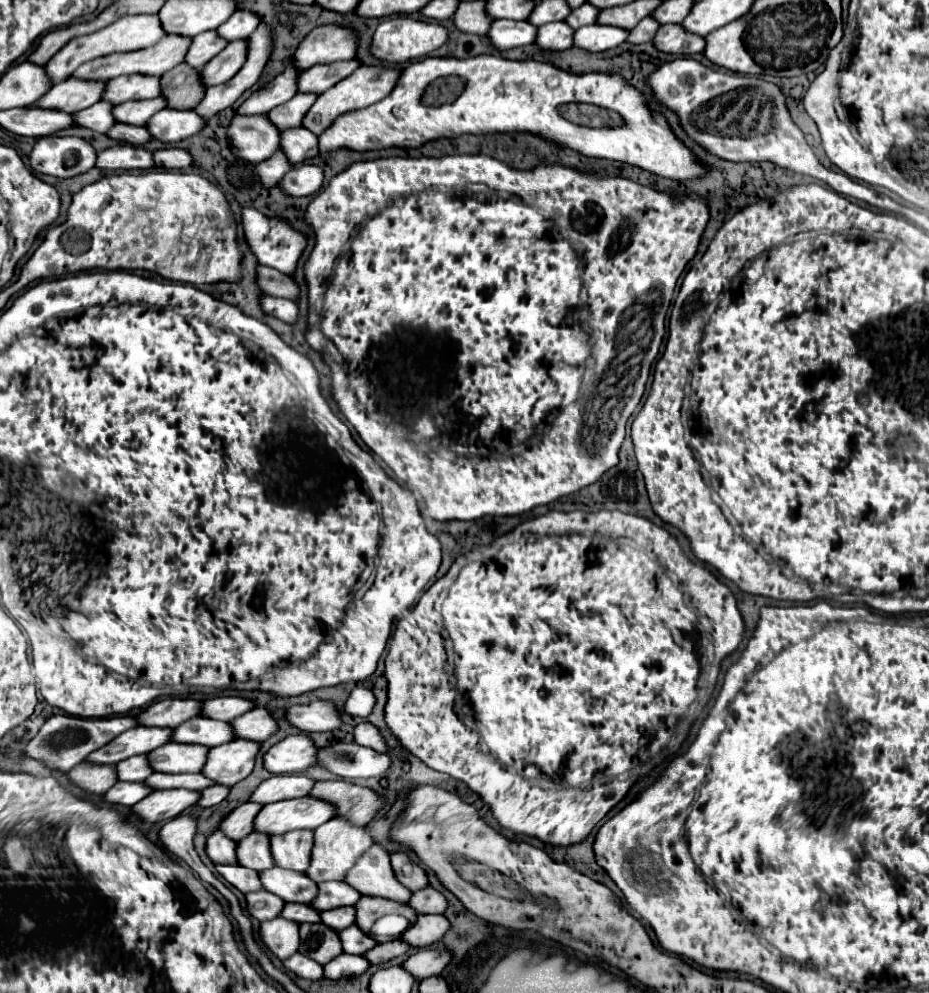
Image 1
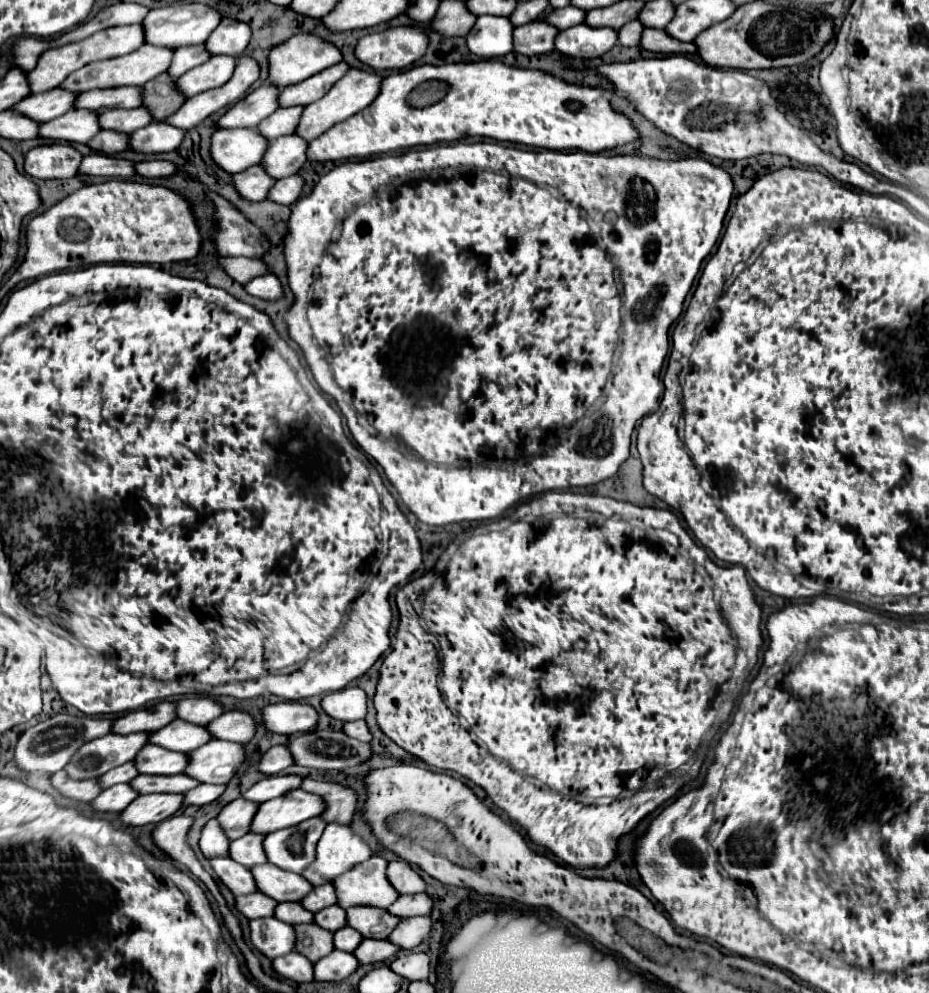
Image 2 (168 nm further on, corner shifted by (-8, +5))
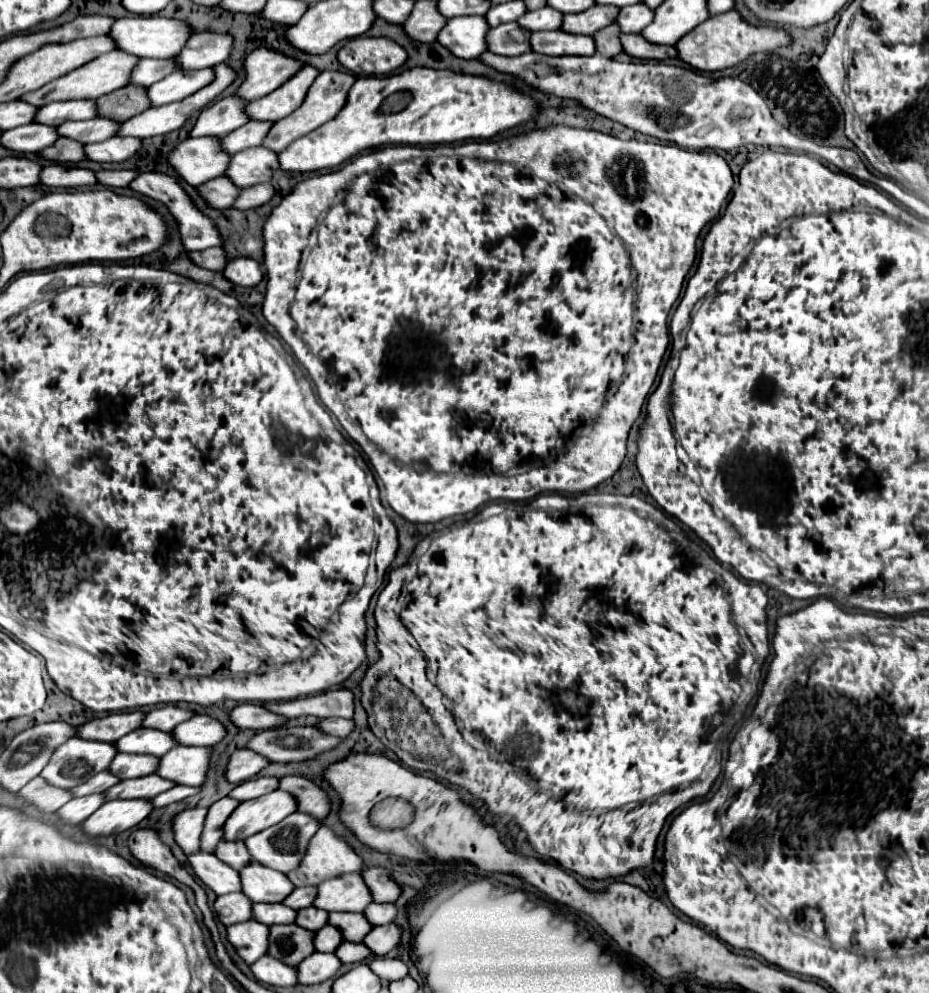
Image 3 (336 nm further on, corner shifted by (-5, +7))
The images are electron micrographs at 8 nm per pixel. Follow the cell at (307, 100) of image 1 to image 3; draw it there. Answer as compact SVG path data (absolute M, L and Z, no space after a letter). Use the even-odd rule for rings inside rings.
M250 121L250 123L242 125L238 131L234 131L234 135L222 137L222 147L226 145L226 151L238 153L248 147L262 145L262 141L266 139L272 125L274 123L268 123L268 121Z

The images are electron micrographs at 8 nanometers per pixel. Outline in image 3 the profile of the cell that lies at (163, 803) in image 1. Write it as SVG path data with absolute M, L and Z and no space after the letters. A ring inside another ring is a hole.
M114 799L106 801L90 819L82 823L88 835L110 835L122 833L136 827L142 819L152 813L152 803L148 799Z

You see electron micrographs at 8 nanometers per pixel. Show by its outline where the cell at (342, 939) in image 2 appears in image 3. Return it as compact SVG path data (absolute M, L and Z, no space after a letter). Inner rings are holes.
M326 925L326 927L322 927L322 931L316 933L314 947L316 947L316 951L320 951L320 953L332 953L342 941L344 941L342 933L338 933L336 927Z

